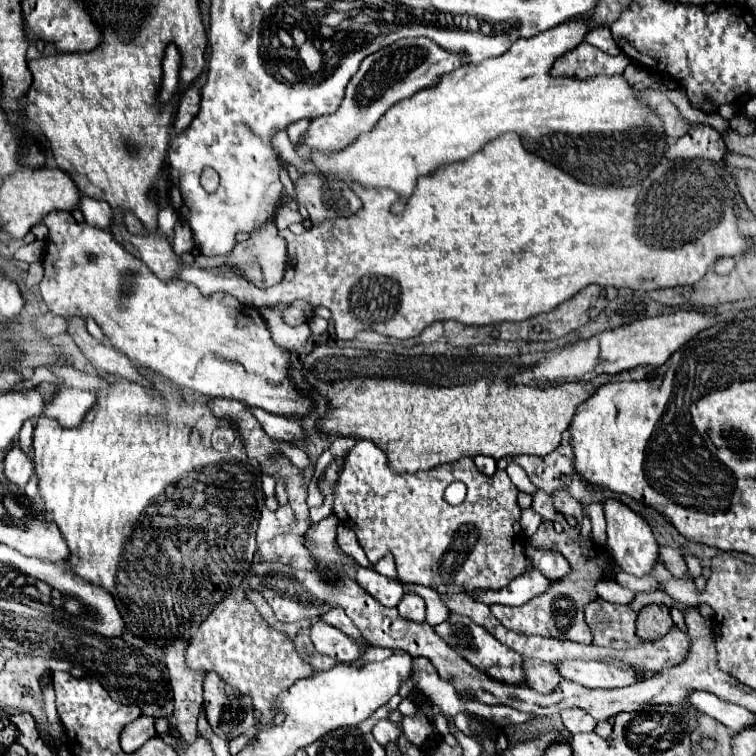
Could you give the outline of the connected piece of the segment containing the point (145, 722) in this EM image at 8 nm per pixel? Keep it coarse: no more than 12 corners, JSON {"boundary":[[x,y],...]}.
{"boundary":[[138,717],[120,733],[126,753],[156,737],[154,717]]}

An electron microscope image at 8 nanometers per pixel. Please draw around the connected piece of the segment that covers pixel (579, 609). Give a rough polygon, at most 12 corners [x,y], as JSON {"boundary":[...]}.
{"boundary":[[556,533],[528,537],[572,563],[572,573],[520,607],[490,607],[522,635],[590,643],[584,607],[608,557],[596,543]]}

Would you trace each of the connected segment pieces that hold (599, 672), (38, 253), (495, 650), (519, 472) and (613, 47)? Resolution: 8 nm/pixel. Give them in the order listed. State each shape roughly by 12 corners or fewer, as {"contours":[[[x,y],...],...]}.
{"contours":[[[564,661],[564,679],[586,687],[628,687],[632,669],[604,661]],[[32,241],[14,251],[14,259],[36,263],[44,241]],[[472,619],[434,631],[490,679],[526,685],[524,657]],[[514,461],[506,467],[508,477],[524,493],[534,495],[538,487],[530,483],[526,471]],[[606,25],[586,35],[586,41],[598,45],[610,55],[620,49]]]}

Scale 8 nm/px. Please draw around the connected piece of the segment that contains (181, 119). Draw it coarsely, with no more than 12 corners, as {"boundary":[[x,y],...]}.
{"boundary":[[198,87],[180,95],[174,131],[184,129],[198,113]]}

